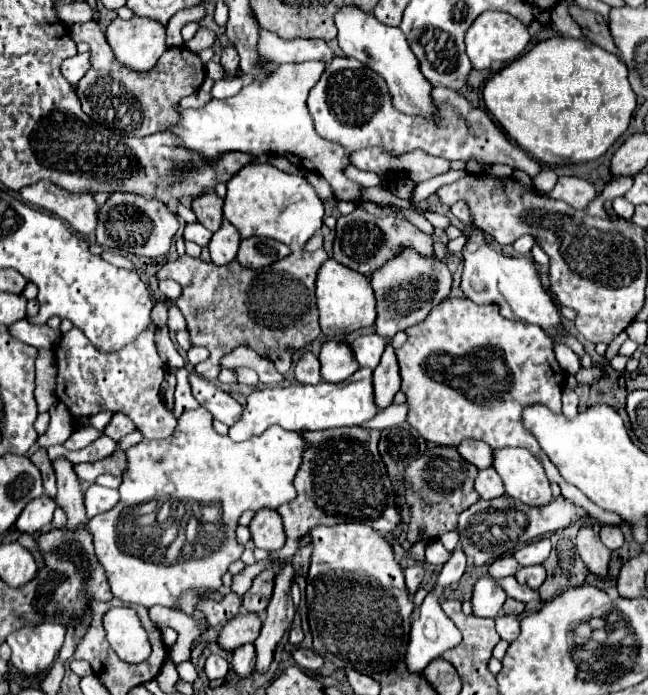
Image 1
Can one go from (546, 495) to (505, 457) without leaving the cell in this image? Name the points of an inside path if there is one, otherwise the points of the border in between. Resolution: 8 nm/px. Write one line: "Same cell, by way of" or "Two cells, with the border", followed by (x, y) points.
Same cell, by way of (525, 476)

